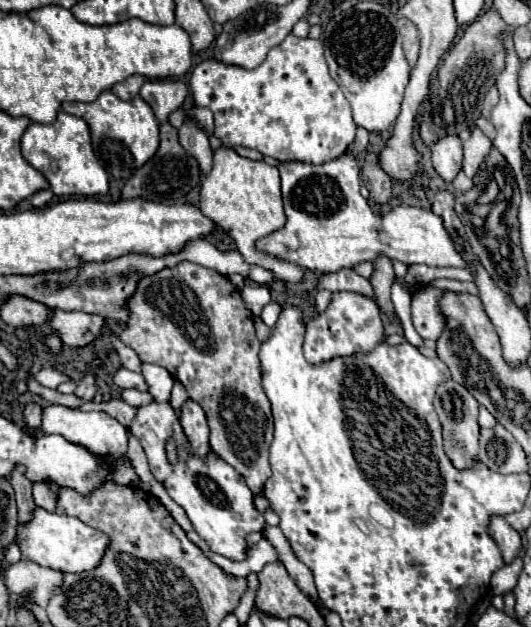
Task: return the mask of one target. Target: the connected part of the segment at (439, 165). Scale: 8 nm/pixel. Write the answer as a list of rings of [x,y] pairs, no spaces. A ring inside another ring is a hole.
[[[445,136],[433,144],[431,154],[433,154],[431,162],[433,162],[435,172],[445,182],[451,182],[461,170],[461,160],[463,160],[461,140],[457,136]]]

